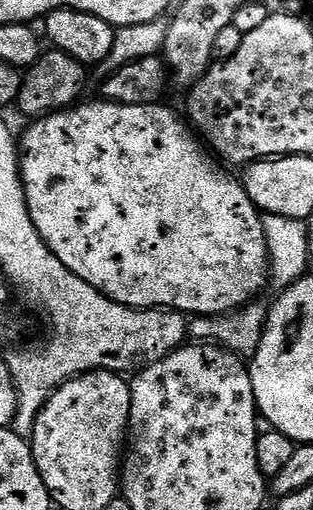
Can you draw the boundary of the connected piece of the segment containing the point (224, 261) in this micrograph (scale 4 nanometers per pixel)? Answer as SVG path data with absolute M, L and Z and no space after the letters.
M85 101L71 107L67 112L45 114L43 118L35 119L29 125L32 127L22 134L20 179L24 181L30 220L34 222L34 228L38 228L42 240L52 249L54 256L58 256L58 260L62 260L62 264L66 264L66 268L74 272L74 276L86 280L86 284L123 306L131 306L137 310L178 310L185 316L206 318L244 309L255 299L252 297L263 290L264 285L269 285L270 267L262 214L244 191L243 185L237 179L235 182L227 174L229 171L205 149L201 139L190 129L189 123L181 115L180 119L174 111L167 110L164 104L123 106L121 102L99 101Z

